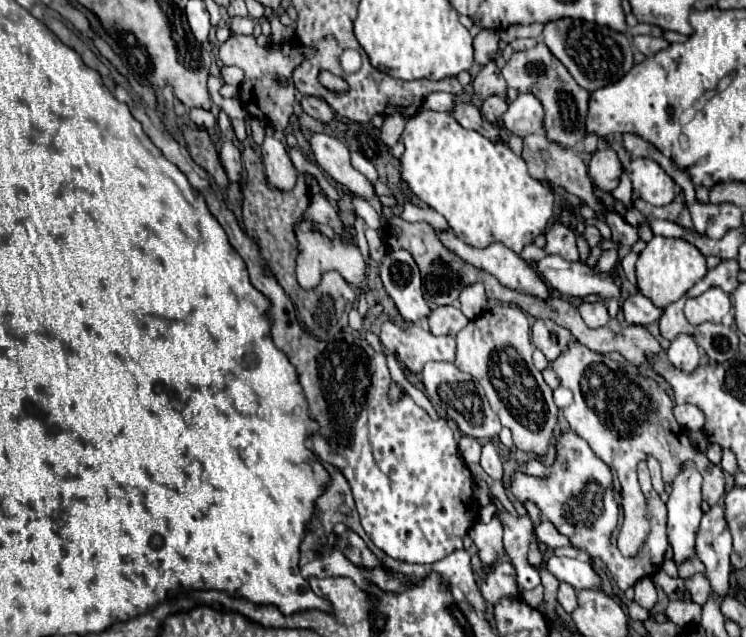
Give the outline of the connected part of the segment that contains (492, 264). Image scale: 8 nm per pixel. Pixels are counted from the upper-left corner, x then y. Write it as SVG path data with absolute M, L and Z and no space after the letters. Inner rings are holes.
M438 230L436 234L438 234L440 242L442 242L448 250L452 250L454 254L458 254L458 256L460 256L462 260L466 260L468 264L472 264L472 266L476 266L476 268L480 268L480 270L484 270L484 272L496 276L504 286L514 288L514 290L520 290L520 292L526 292L526 294L534 294L534 296L538 296L538 298L548 298L548 296L550 296L546 282L536 274L536 270L534 270L528 262L524 262L516 252L512 252L510 248L506 248L502 242L492 242L492 244L486 246L486 248L474 248L474 246L462 242L462 240L454 234L454 230Z

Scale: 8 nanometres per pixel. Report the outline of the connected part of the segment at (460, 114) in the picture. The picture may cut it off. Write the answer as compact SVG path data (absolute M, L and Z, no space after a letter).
M456 102L454 110L452 110L452 116L458 120L460 126L464 126L468 130L476 130L476 132L480 132L482 136L486 136L492 142L500 142L498 128L494 130L494 126L482 118L482 114L478 112L478 108L474 104Z

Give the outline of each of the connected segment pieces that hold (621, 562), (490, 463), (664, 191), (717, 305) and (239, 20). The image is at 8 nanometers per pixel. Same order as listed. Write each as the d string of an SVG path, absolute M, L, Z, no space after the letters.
M566 432L558 440L558 460L552 466L550 478L532 478L528 474L514 474L512 476L512 496L520 502L532 500L542 510L542 514L572 540L572 546L578 550L586 550L590 556L598 556L606 568L616 578L616 584L620 590L628 590L628 586L634 586L640 578L652 576L660 570L668 540L666 540L666 504L660 500L658 492L650 484L650 472L646 466L646 460L638 464L638 478L640 486L644 490L644 496L648 500L650 510L650 522L652 532L646 540L644 548L634 558L624 558L616 546L618 536L618 524L620 524L620 504L616 498L616 490L612 488L612 472L610 468L590 450L588 442L576 436L574 432Z
M484 444L484 446L482 446L480 464L482 464L482 468L484 468L494 480L502 480L502 476L504 476L502 458L500 458L498 450L496 450L492 444Z
M634 158L630 164L634 192L648 204L664 206L674 200L674 180L650 158Z
M710 288L698 298L690 298L684 306L684 314L692 326L698 326L702 322L722 322L730 308L728 294L720 288Z
M234 16L232 22L230 22L230 30L232 30L232 34L252 34L254 22L252 22L252 18Z

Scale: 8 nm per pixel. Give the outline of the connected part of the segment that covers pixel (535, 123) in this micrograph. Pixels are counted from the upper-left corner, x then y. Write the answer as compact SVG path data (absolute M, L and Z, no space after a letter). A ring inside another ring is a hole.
M518 94L518 98L508 104L508 110L502 116L504 126L520 138L532 132L540 132L542 118L544 118L544 110L534 94Z

